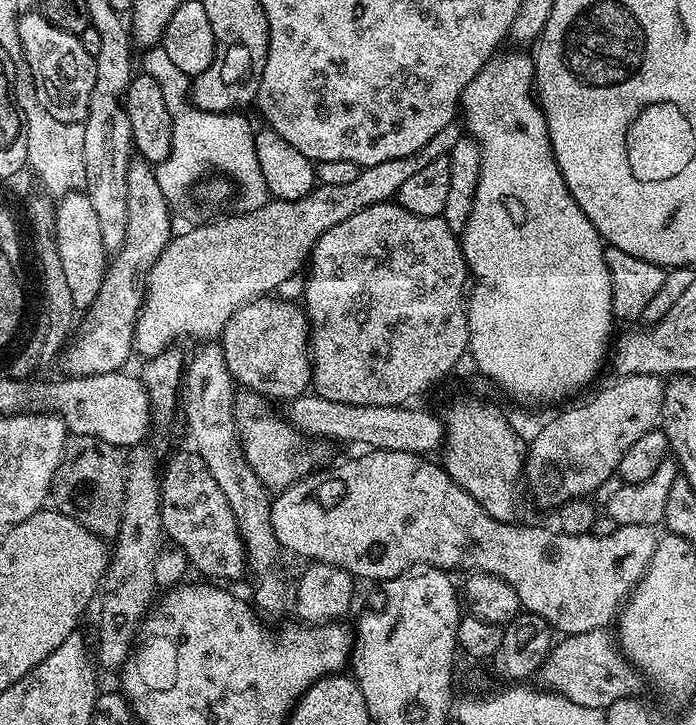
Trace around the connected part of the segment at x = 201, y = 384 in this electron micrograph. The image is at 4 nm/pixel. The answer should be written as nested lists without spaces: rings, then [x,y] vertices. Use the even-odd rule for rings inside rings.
[[[204,342],[197,348],[200,349],[193,356],[187,357],[184,369],[182,416],[184,412],[188,436],[196,443],[196,455],[206,462],[206,470],[210,470],[214,482],[218,482],[218,488],[222,494],[226,494],[226,502],[230,502],[230,510],[238,522],[240,537],[244,539],[247,567],[251,575],[252,572],[256,575],[250,595],[251,603],[261,613],[269,612],[276,616],[287,604],[289,607],[290,588],[284,585],[284,576],[280,573],[282,549],[278,538],[274,538],[274,526],[270,522],[270,492],[246,462],[240,437],[236,434],[234,401],[238,392],[234,387],[230,366],[226,366],[226,354],[222,346],[219,342]]]

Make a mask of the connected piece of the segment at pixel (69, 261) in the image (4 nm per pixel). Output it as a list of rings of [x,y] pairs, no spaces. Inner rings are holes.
[[[83,191],[67,192],[59,197],[56,206],[56,242],[74,306],[77,310],[91,309],[92,303],[98,298],[98,290],[102,290],[106,253],[98,227],[98,214]]]

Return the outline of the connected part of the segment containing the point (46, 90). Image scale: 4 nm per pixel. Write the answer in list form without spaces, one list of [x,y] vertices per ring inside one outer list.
[[[29,10],[25,16],[23,13],[16,25],[24,57],[34,78],[36,97],[46,114],[50,114],[50,118],[58,118],[58,122],[83,125],[88,116],[90,94],[94,94],[96,58],[86,54],[78,36],[58,30],[58,26],[50,26],[50,22],[46,22],[46,18],[42,18],[35,10]]]

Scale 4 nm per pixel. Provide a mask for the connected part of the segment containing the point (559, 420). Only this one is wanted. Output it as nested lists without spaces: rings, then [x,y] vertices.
[[[622,376],[609,388],[577,408],[560,412],[526,448],[524,480],[527,491],[547,510],[569,500],[588,498],[602,482],[617,475],[622,454],[660,424],[665,381],[659,376]]]

